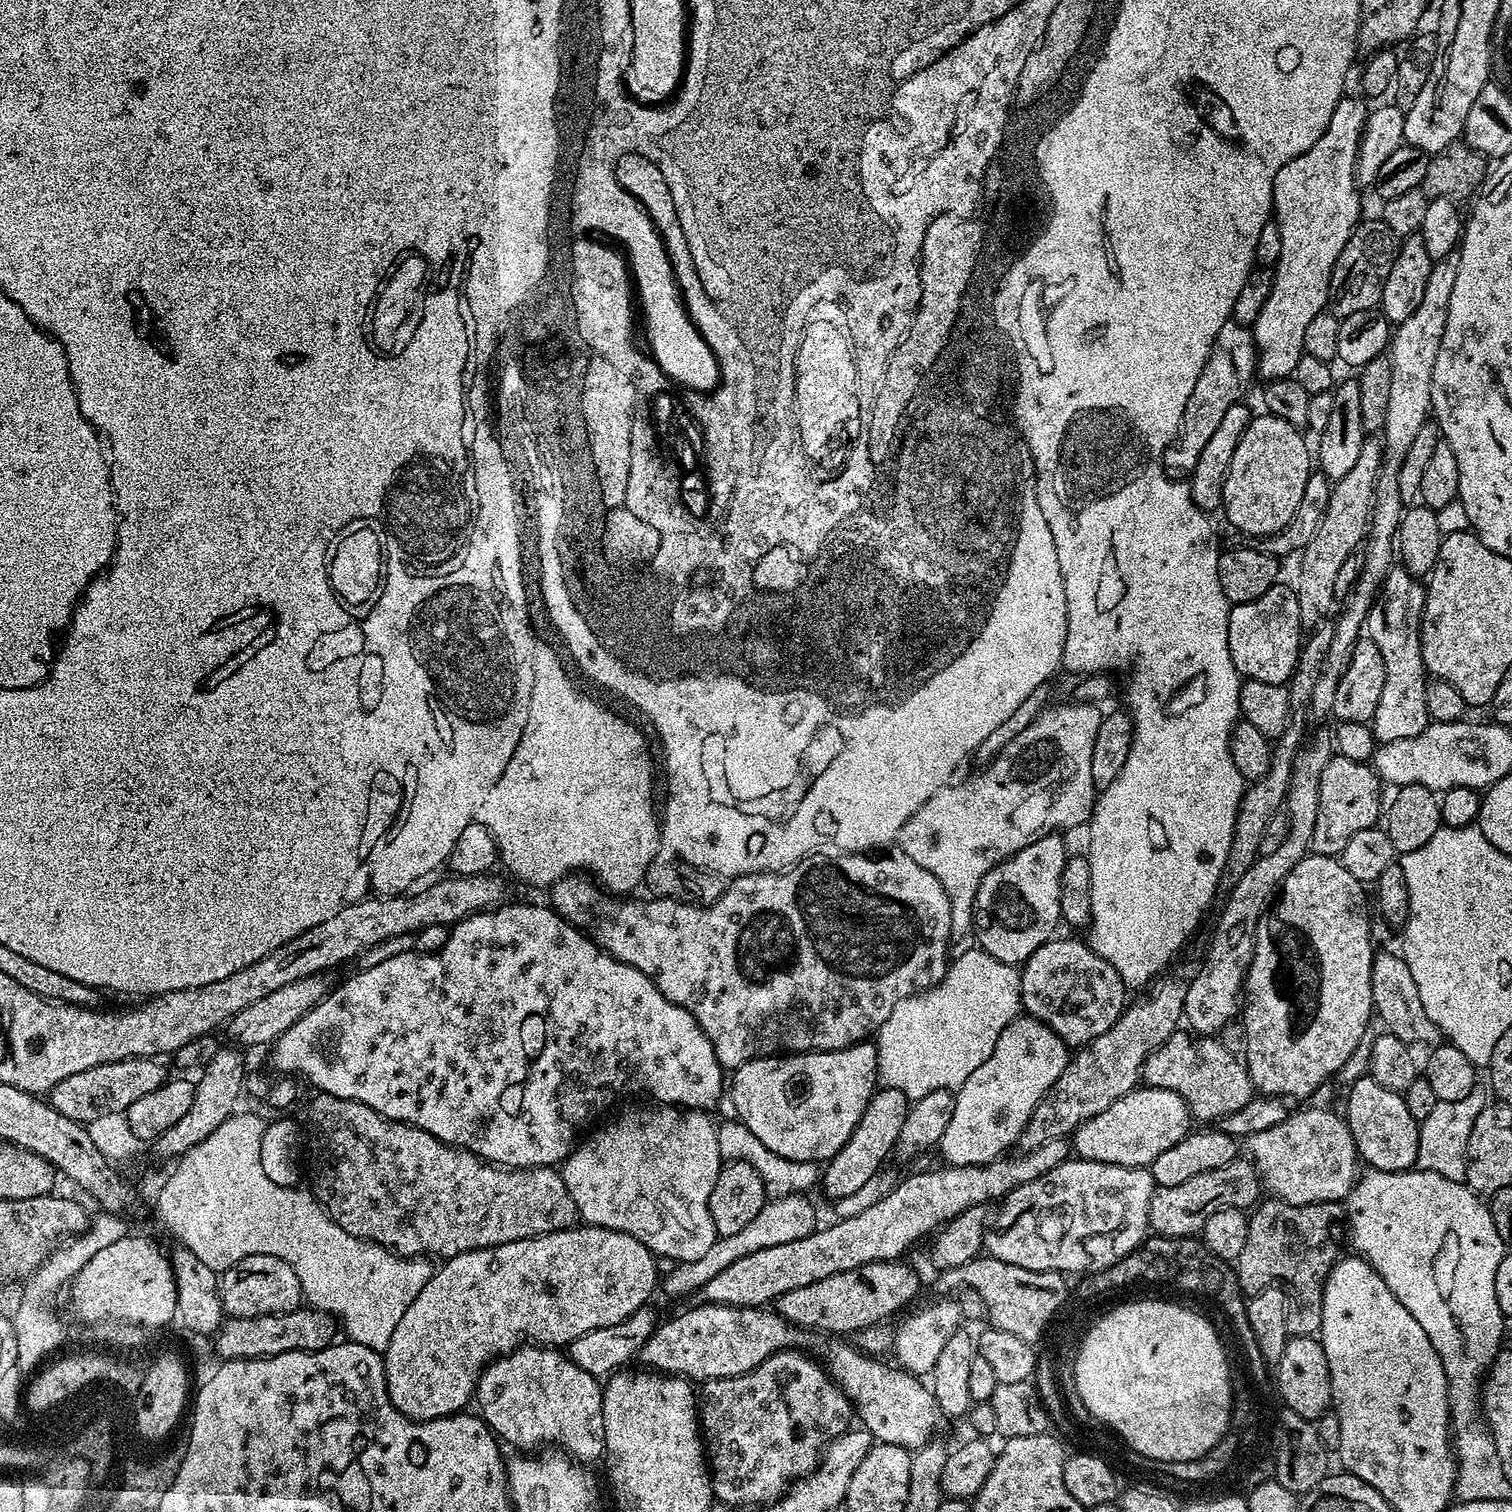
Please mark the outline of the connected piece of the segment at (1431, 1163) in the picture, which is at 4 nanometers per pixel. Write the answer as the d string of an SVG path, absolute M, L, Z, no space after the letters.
M1477 1086L1470 1090L1470 1094L1466 1094L1466 1098L1458 1098L1458 1102L1437 1100L1434 1110L1430 1110L1430 1115L1419 1121L1418 1158L1415 1162L1415 1167L1419 1171L1442 1174L1442 1178L1451 1180L1464 1180L1468 1165L1470 1130L1474 1130L1474 1118L1482 1114L1485 1104L1490 1100L1489 1093L1485 1092L1483 1087Z

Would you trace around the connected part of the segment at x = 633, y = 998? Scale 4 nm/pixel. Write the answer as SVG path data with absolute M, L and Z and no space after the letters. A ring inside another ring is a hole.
M504 902L495 910L476 912L472 916L468 916L464 920L451 925L446 946L442 946L440 952L421 954L413 951L400 953L395 955L394 958L389 958L386 962L380 962L377 965L369 963L361 972L354 973L345 984L340 984L337 988L335 985L320 1004L314 1005L305 1016L298 1018L298 1022L294 1022L294 1026L290 1026L290 1030L286 1030L280 1036L276 1037L270 1048L270 1051L272 1051L272 1064L280 1071L278 1072L280 1074L291 1074L296 1078L305 1076L316 1087L314 1089L317 1093L336 1095L338 1098L352 1099L354 1102L365 1103L366 1106L372 1107L374 1111L382 1114L388 1120L396 1120L400 1124L414 1124L417 1128L434 1134L434 1138L438 1138L443 1144L451 1144L453 1148L463 1148L464 1151L472 1152L474 1155L479 1156L480 1159L488 1161L489 1164L505 1168L546 1168L559 1165L567 1158L568 1153L572 1151L574 1145L577 1143L578 1135L576 1136L576 1128L582 1127L591 1116L598 1115L603 1108L610 1107L619 1096L624 1096L627 1092L645 1092L646 1095L653 1096L656 1099L653 1101L660 1106L712 1110L712 1107L719 1102L720 1095L723 1092L725 1095L726 1072L725 1069L720 1067L718 1058L714 1054L714 1046L710 1042L710 1038L706 1038L702 1026L698 1026L698 1022L685 1008L667 1000L658 990L658 986L654 986L654 982L650 982L650 978L646 978L646 974L642 974L642 970L616 960L613 956L608 955L595 940L589 938L585 933L584 937L580 932L583 931L577 925L563 920L551 907L545 906L543 908L540 904L507 904L507 902Z

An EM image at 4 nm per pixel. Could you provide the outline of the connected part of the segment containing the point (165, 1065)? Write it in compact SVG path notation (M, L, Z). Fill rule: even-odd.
M170 1054L158 1057L136 1057L134 1059L115 1060L100 1066L82 1070L64 1078L48 1094L52 1108L58 1110L71 1121L87 1124L107 1114L123 1114L130 1105L145 1094L154 1092L169 1079L172 1068Z

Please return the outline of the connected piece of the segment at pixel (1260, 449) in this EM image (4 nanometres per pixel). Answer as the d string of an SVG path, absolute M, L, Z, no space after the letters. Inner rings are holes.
M1253 415L1246 426L1221 488L1225 518L1237 528L1233 528L1237 533L1256 538L1284 531L1294 518L1307 479L1314 471L1314 456L1310 444L1304 441L1305 433L1280 417L1261 415Z

